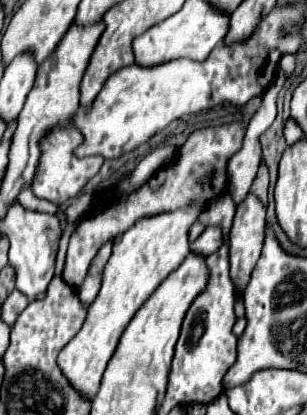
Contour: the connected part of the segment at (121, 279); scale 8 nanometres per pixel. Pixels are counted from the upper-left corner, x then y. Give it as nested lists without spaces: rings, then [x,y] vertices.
[[[188,205],[188,209],[178,209],[172,213],[158,213],[136,221],[112,247],[112,255],[104,267],[102,289],[94,303],[88,307],[86,321],[72,341],[58,353],[58,365],[68,377],[74,389],[78,389],[88,399],[94,399],[102,373],[114,355],[122,331],[134,317],[134,313],[144,305],[144,301],[154,293],[154,289],[186,259],[190,253],[188,231],[192,223],[202,213],[200,205]]]

